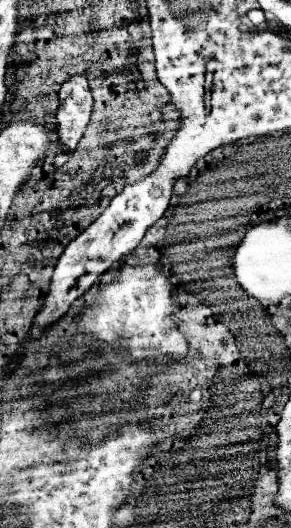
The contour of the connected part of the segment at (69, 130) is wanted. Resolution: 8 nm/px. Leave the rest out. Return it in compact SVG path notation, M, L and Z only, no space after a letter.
M74 74L70 80L66 80L58 92L60 96L60 108L56 112L58 118L58 136L60 136L60 150L56 154L54 164L62 166L68 162L70 156L64 156L64 152L74 152L92 114L92 90L88 86L86 74Z

